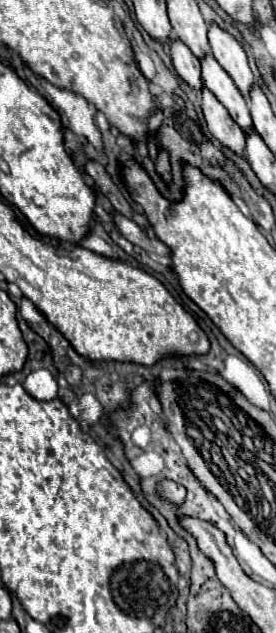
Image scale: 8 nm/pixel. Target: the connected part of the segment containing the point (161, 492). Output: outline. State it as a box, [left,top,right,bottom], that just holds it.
[157,479,185,505]

